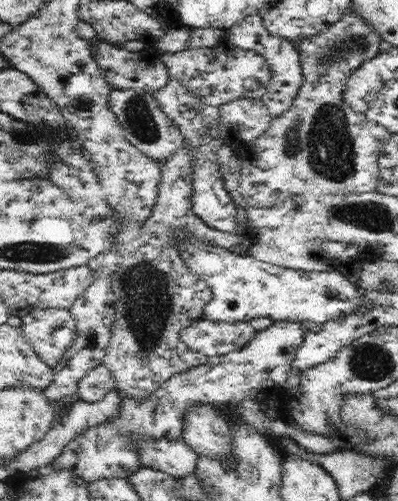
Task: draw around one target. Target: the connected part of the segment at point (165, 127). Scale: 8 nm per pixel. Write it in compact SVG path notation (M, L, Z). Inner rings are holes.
M113 87L108 95L110 109L124 130L125 138L149 158L168 160L174 151L186 142L185 135L179 125L166 115L155 92L145 87L128 87L120 89Z

